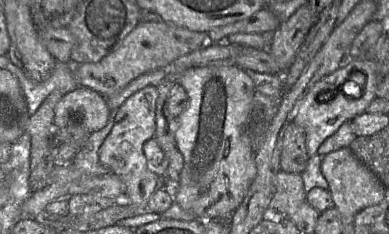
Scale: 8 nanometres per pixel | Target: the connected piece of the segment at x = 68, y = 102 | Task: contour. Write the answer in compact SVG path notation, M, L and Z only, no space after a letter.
M78 87L56 104L53 124L62 142L72 139L70 136L79 141L80 137L102 129L109 116L105 97L89 88Z

